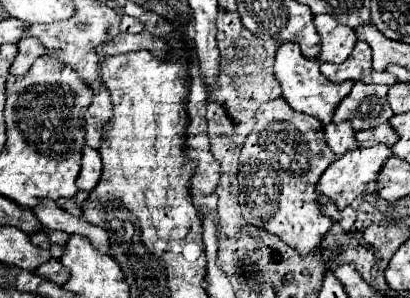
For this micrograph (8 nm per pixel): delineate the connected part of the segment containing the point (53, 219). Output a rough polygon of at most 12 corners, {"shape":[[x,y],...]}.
{"shape":[[54,200],[32,208],[44,228],[86,236],[110,254],[106,230],[58,208]]}

